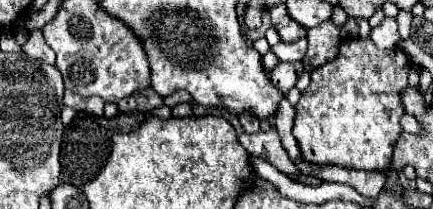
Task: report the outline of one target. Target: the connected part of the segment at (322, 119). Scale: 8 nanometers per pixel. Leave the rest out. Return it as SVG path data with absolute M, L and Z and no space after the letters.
M351 39L351 41L343 41L341 43L341 49L339 49L339 55L329 61L327 65L315 69L311 73L311 85L303 91L299 103L295 105L297 109L297 117L295 117L295 127L293 127L293 137L297 139L297 145L299 145L299 151L301 151L301 157L309 163L317 163L317 165L339 165L339 167L345 167L345 169L363 169L363 171L389 171L391 169L391 155L393 155L393 147L401 135L401 125L399 125L399 119L401 115L405 113L403 109L403 103L401 103L401 93L405 91L407 87L407 75L409 75L409 69L411 69L411 61L407 61L405 53L399 49L399 47L393 47L393 49L377 49L375 43L371 39Z

